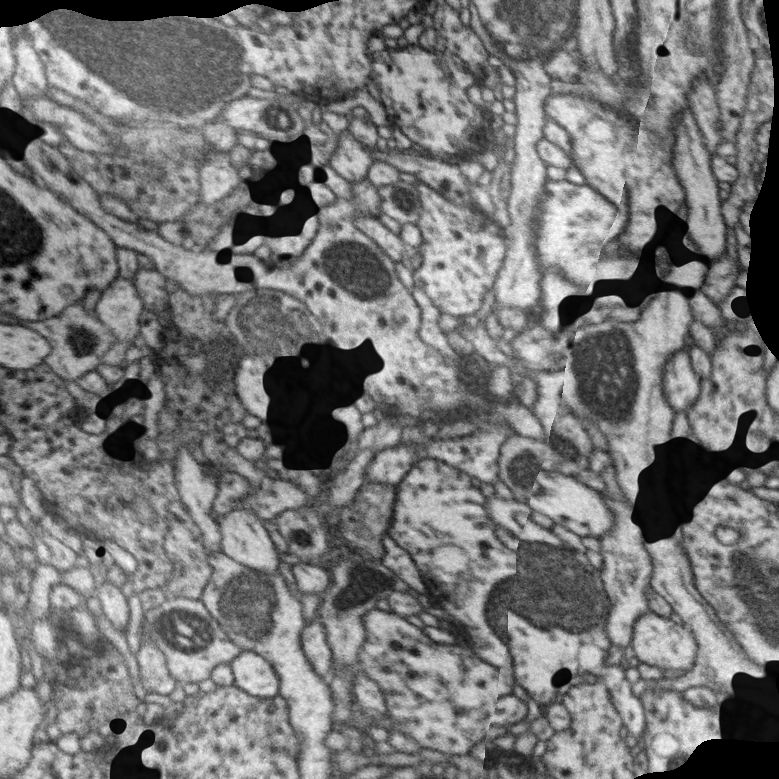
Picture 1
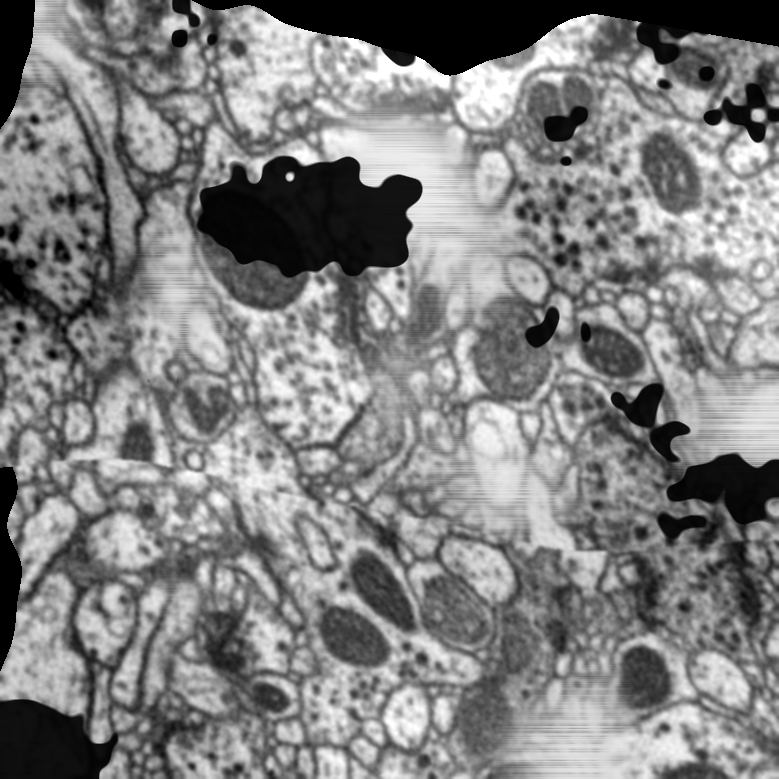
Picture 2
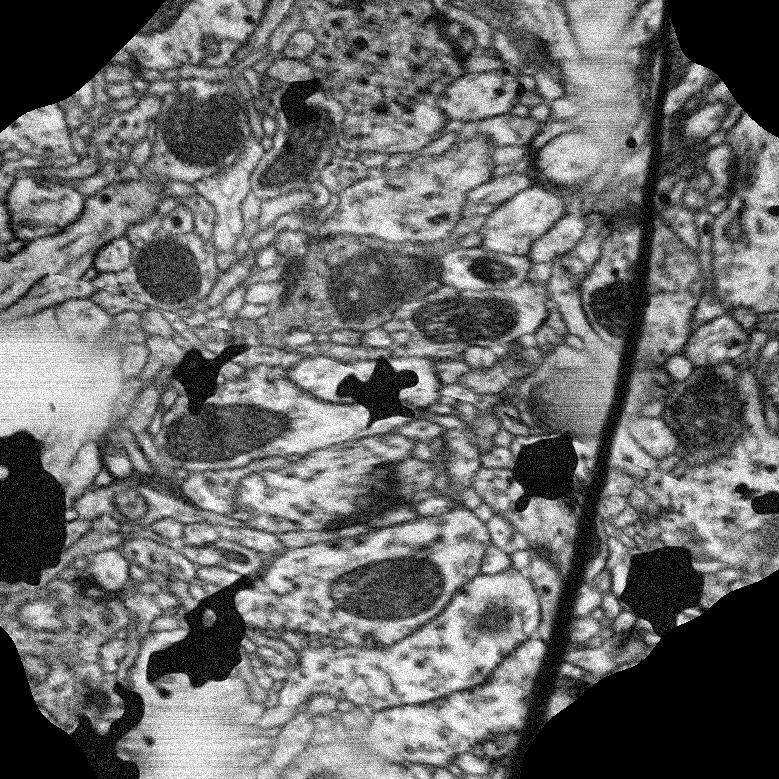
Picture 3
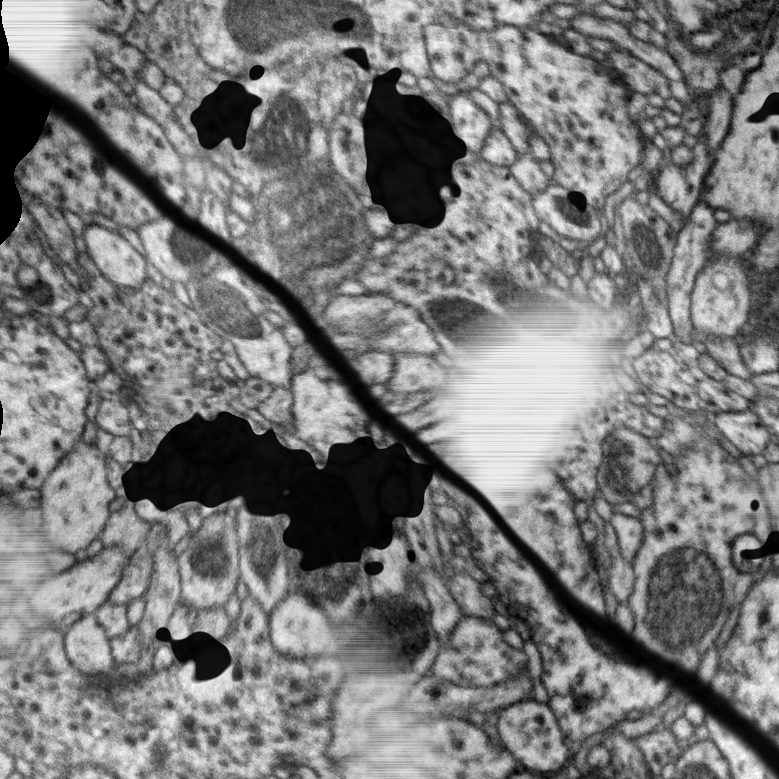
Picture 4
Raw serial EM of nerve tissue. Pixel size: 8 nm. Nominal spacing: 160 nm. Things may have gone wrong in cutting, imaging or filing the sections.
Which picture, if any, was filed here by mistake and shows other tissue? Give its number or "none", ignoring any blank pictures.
none

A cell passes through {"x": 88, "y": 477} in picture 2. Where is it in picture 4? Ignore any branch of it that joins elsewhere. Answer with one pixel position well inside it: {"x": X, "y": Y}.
{"x": 724, "y": 351}

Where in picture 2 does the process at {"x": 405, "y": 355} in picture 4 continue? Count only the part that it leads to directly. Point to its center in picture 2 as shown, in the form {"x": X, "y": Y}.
{"x": 421, "y": 526}

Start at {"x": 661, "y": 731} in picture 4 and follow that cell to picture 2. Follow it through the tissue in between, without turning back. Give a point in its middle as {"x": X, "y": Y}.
{"x": 198, "y": 107}

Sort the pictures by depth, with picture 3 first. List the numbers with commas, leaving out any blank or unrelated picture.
3, 1, 2, 4

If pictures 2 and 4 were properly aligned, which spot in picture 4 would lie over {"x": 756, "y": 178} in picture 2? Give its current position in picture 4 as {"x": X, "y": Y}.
{"x": 73, "y": 774}

